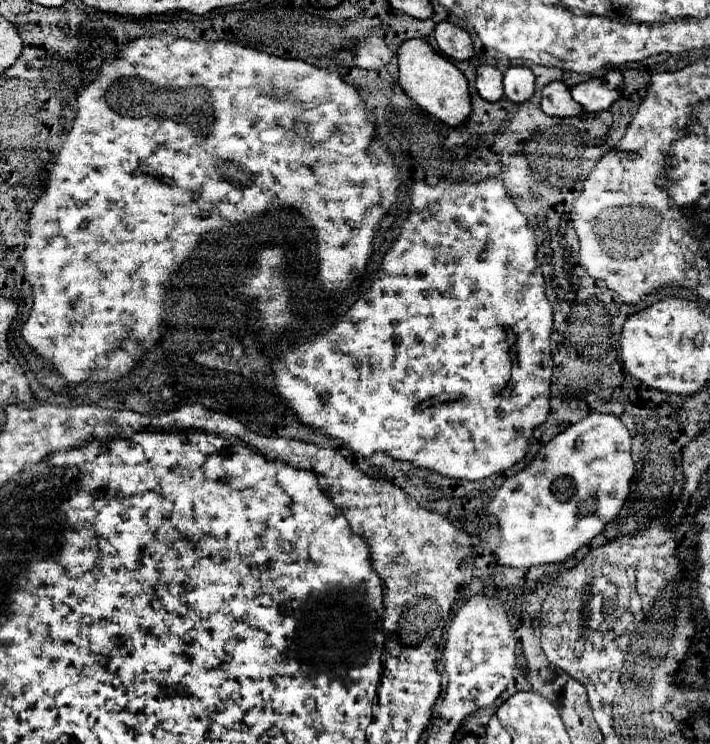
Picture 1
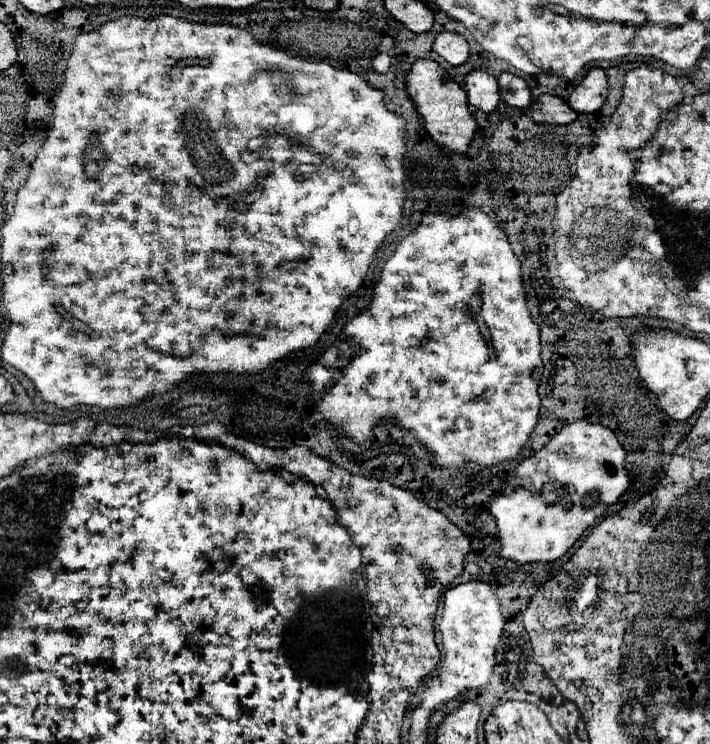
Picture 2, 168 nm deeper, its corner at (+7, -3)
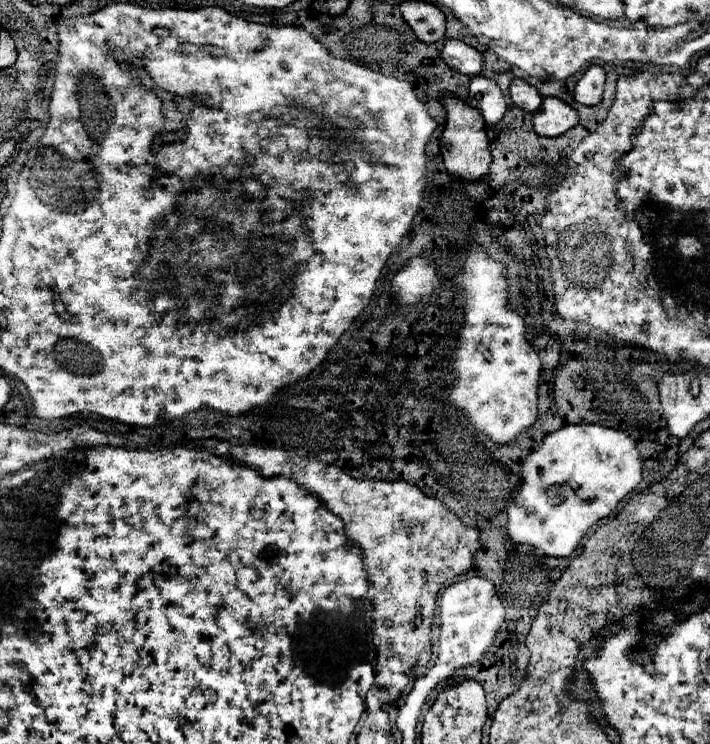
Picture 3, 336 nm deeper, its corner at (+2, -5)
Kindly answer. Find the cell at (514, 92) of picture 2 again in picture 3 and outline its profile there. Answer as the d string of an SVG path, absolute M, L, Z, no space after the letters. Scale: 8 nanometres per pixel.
M515 78L509 86L509 94L511 94L511 100L517 108L525 110L525 112L535 112L541 104L541 94L537 92L537 88L533 88L529 82L521 80L521 78Z

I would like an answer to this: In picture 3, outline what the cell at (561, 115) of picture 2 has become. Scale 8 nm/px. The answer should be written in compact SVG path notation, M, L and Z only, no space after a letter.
M543 98L541 108L533 114L533 126L539 136L559 136L577 126L579 114L559 98Z

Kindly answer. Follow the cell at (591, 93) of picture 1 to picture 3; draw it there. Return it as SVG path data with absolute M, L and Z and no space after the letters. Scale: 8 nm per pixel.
M593 64L585 74L583 78L577 82L575 86L575 100L579 104L585 104L585 106L595 106L601 102L603 98L603 86L605 86L605 70L597 64Z

